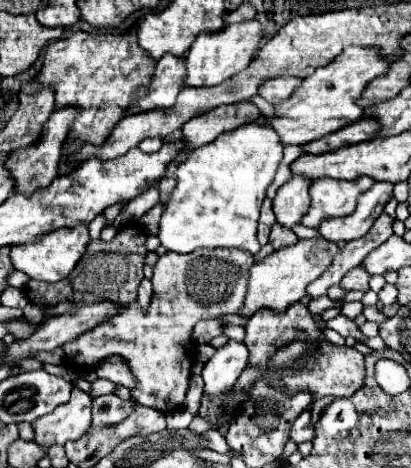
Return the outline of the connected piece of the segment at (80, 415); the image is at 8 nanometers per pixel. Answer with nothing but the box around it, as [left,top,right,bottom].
[33,389,91,447]

